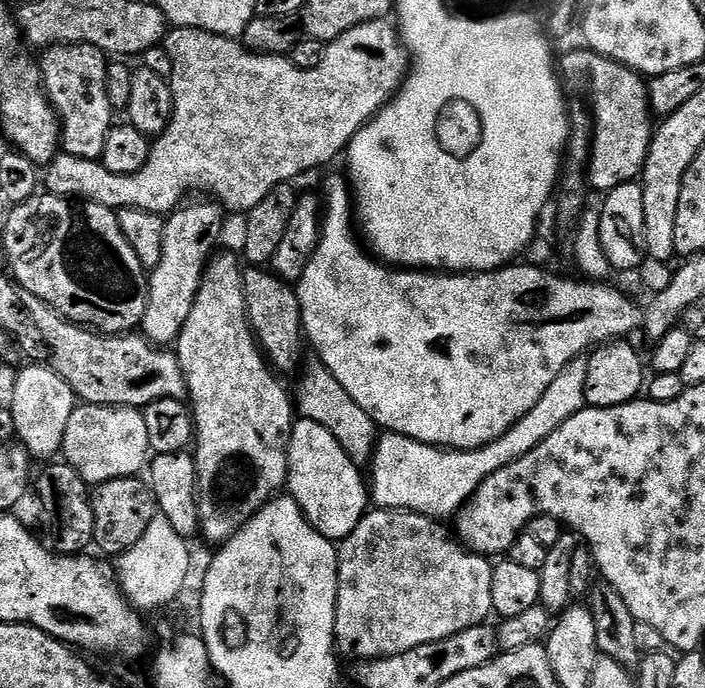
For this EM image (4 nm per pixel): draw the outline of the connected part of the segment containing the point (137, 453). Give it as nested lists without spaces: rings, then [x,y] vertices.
[[[81,403],[70,414],[66,425],[62,449],[63,463],[70,465],[90,486],[110,482],[112,479],[135,477],[140,467],[143,469],[150,460],[144,413],[139,408],[107,408],[101,404]]]

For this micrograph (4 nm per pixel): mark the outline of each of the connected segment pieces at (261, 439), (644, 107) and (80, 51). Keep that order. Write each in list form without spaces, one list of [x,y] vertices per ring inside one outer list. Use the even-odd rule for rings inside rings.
[[[219,254],[209,259],[200,289],[194,298],[194,306],[190,310],[190,318],[186,318],[186,326],[182,326],[174,345],[188,387],[187,399],[190,401],[190,417],[194,425],[198,532],[213,546],[223,544],[238,530],[242,530],[242,526],[246,526],[246,522],[250,522],[250,518],[287,485],[288,435],[294,423],[293,401],[275,380],[277,377],[273,369],[248,327],[242,264],[237,260]]]
[[[591,50],[583,51],[568,52],[559,57],[558,68],[565,81],[577,80],[588,87],[586,100],[594,122],[588,183],[600,194],[607,194],[624,183],[635,181],[643,173],[644,159],[654,131],[654,116],[650,111],[645,77],[616,60]]]
[[[53,44],[52,47],[43,49],[38,63],[40,79],[44,82],[44,93],[60,118],[60,143],[63,155],[99,160],[106,146],[106,134],[114,127],[114,119],[112,120],[114,109],[110,106],[110,98],[106,98],[109,61],[104,53],[89,44]]]

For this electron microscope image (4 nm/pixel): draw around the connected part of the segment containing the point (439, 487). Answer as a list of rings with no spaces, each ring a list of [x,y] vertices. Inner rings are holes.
[[[584,358],[571,360],[562,366],[562,374],[550,382],[546,394],[538,398],[534,410],[530,410],[512,429],[481,448],[469,452],[458,452],[451,448],[435,448],[432,444],[423,444],[414,438],[406,438],[397,432],[384,432],[376,441],[372,450],[370,469],[370,500],[376,508],[404,508],[408,512],[417,512],[443,521],[444,516],[455,517],[468,499],[502,466],[530,454],[534,446],[541,444],[562,422],[574,418],[586,407],[584,390],[586,388],[586,370],[588,361]]]

